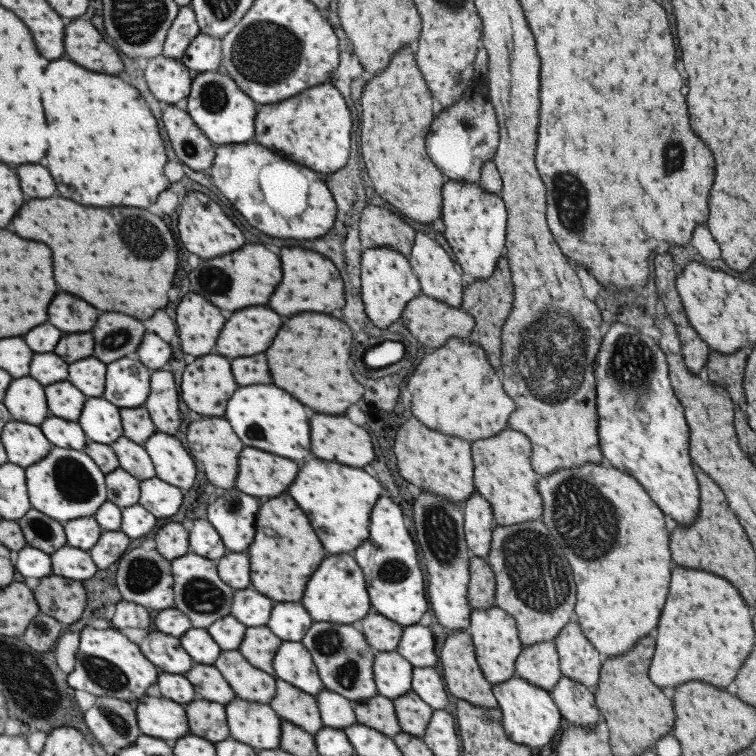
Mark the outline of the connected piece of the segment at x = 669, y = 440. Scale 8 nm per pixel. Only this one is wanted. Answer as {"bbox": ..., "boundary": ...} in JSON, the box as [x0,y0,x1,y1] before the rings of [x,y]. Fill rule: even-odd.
{"bbox":[595,322,699,524],"boundary":[[[613,322],[595,356],[595,408],[597,408],[597,436],[602,458],[611,466],[621,468],[633,476],[651,500],[676,523],[689,524],[699,511],[698,483],[694,466],[688,456],[688,426],[680,400],[673,396],[667,378],[668,366],[663,351],[649,336],[621,322]]]}

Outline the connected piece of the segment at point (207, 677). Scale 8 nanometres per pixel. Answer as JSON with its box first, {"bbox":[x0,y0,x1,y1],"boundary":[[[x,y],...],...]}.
{"bbox":[182,663,235,704],"boundary":[[[196,663],[197,666],[190,668],[185,674],[182,674],[191,684],[195,694],[199,694],[203,700],[209,702],[219,702],[227,704],[235,698],[227,681],[215,670],[214,666],[203,666]]]}

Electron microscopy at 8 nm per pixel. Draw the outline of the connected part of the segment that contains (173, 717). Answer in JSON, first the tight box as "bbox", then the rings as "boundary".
{"bbox":[132,696,188,740],"boundary":[[[141,696],[132,705],[140,734],[163,740],[177,740],[187,735],[188,722],[183,708],[173,700]]]}

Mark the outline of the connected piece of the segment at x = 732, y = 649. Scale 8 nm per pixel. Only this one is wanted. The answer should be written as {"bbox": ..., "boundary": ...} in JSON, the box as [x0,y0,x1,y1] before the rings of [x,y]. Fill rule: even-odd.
{"bbox":[648,568,753,688],"boundary":[[[673,568],[665,606],[655,628],[655,652],[648,677],[657,687],[677,686],[687,680],[725,688],[739,670],[753,644],[751,614],[739,592],[715,574]]]}

